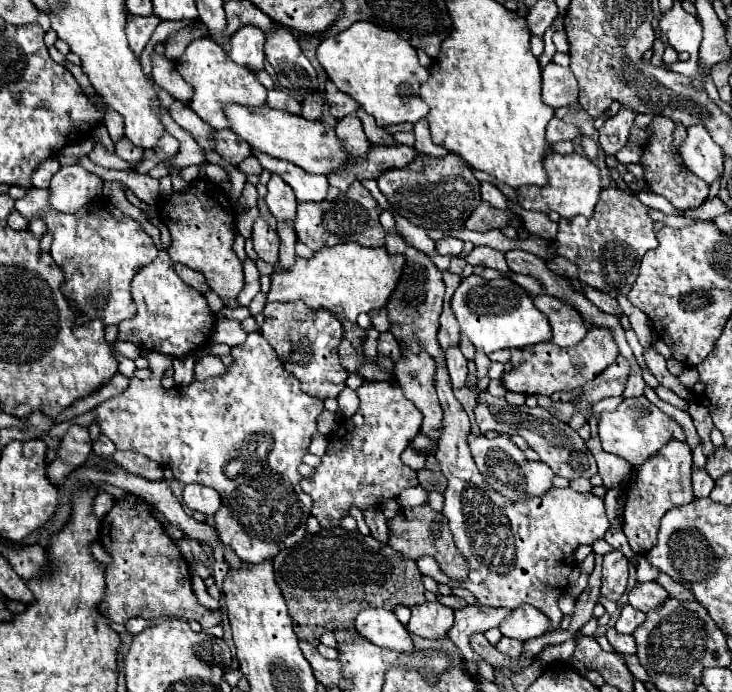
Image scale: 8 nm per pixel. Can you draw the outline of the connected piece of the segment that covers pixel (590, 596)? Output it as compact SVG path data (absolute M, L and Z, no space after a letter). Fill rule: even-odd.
M596 555L596 565L594 565L594 571L588 579L588 587L584 589L584 593L580 595L580 599L576 601L576 613L572 617L572 625L570 625L570 631L578 631L582 629L582 625L588 623L588 619L592 619L592 609L594 605L598 603L598 597L600 597L600 571L602 571L602 557Z

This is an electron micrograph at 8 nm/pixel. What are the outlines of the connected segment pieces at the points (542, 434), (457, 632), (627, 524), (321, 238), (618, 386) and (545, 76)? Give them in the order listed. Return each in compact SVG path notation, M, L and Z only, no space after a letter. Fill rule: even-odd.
M486 391L486 393L480 393L478 403L474 407L474 415L476 415L476 423L480 425L480 431L496 431L500 435L524 437L524 441L540 455L540 461L544 461L556 475L562 475L568 481L574 481L578 477L590 479L598 473L596 461L592 453L586 449L584 439L570 425L558 421L554 415L550 415L550 411L542 407L536 407L536 409L530 409L526 405L512 407L506 399L492 397Z
M466 605L454 611L454 615L456 615L456 621L448 637L454 641L454 645L462 651L464 657L474 657L468 641L470 635L484 633L490 627L498 627L504 621L504 617L510 615L510 611L500 607L488 607L488 605Z
M670 441L658 455L650 457L638 467L632 467L630 481L622 487L624 491L624 513L622 513L622 529L634 553L646 553L656 545L656 535L660 527L660 519L672 507L688 505L694 499L692 493L692 453L688 443Z
M354 181L350 185L350 191L338 195L334 201L298 203L296 235L312 251L320 251L324 247L334 247L350 241L360 243L364 247L382 247L386 243L386 231L382 229L378 217L380 217L380 207L376 199L370 195L368 189L362 187L360 181Z
M616 357L616 361L604 369L596 379L588 381L582 387L582 401L578 401L576 405L582 409L592 407L596 401L604 399L604 397L618 397L624 393L626 387L626 379L628 379L628 361L624 357Z
M548 63L542 71L542 101L550 107L564 107L578 101L578 81L570 67Z

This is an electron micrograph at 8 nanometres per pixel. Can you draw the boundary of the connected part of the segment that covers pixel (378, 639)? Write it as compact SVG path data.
M366 609L356 617L356 631L378 647L394 651L414 651L408 629L386 609Z

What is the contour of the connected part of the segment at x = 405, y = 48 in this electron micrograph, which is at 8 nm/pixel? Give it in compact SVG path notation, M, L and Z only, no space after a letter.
M368 21L354 23L334 37L324 37L316 51L316 59L324 67L328 79L342 89L342 93L358 101L358 105L376 119L378 127L406 121L416 123L428 115L428 105L418 97L418 87L428 79L428 69L418 63L416 49L396 31L382 29Z

